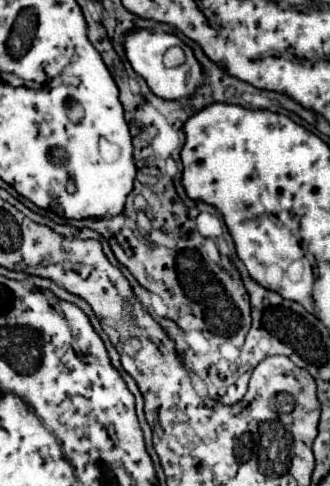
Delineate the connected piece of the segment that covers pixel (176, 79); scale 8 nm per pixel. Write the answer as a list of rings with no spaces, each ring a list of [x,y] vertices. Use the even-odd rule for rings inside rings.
[[[133,30],[127,34],[125,38],[125,54],[133,66],[133,70],[145,78],[145,82],[149,84],[151,92],[163,100],[181,100],[181,98],[193,98],[203,82],[203,68],[197,62],[197,58],[193,56],[193,50],[187,48],[187,62],[179,68],[167,68],[163,64],[163,54],[173,48],[173,46],[181,46],[181,40],[175,34],[153,34],[147,30]]]

